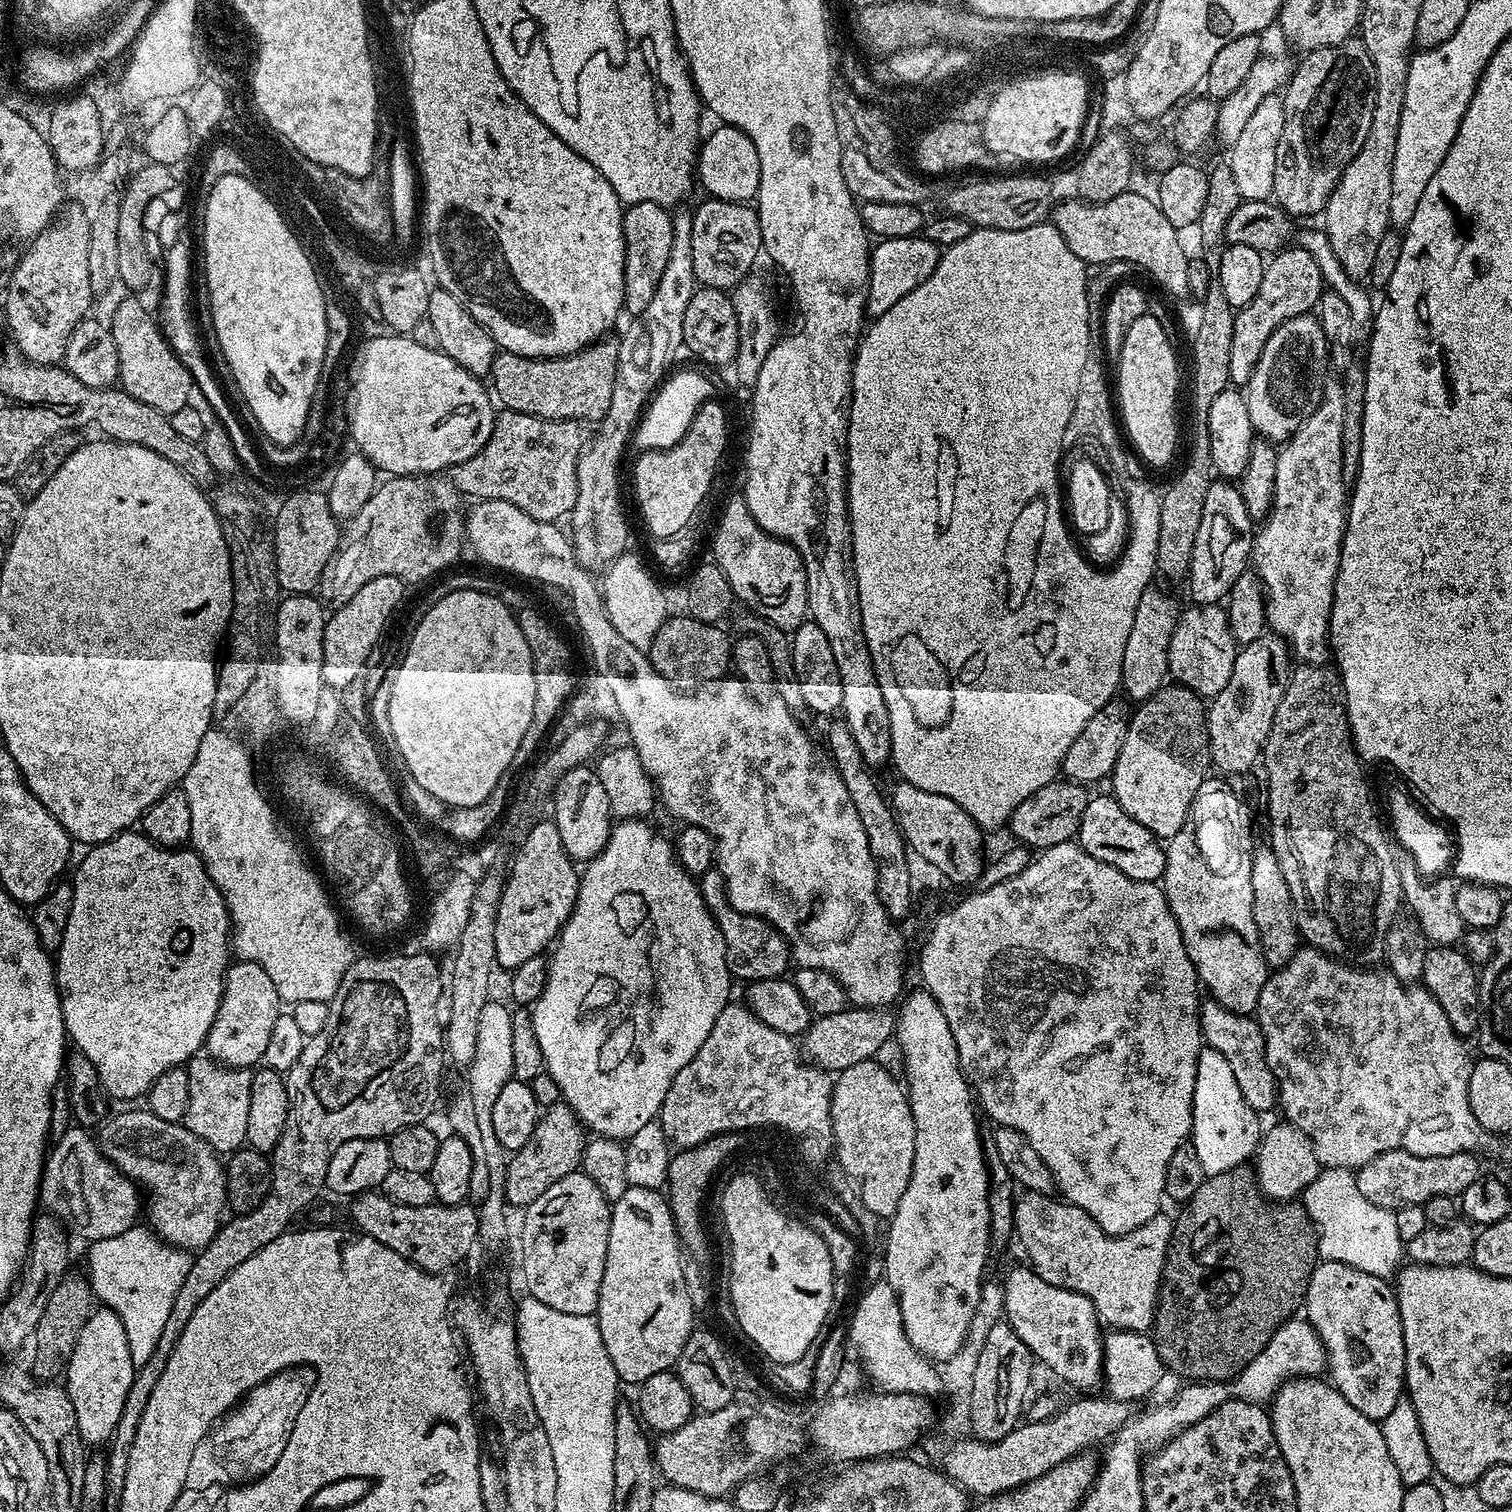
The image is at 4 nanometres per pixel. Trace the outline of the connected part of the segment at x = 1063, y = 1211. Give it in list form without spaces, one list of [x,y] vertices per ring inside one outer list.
[[[1024,1192],[1015,1201],[1015,1235],[1028,1251],[1027,1263],[1056,1288],[1086,1294],[1112,1330],[1147,1333],[1151,1329],[1173,1223],[1171,1215],[1161,1214],[1130,1234],[1108,1236],[1086,1210],[1073,1208],[1055,1195]]]

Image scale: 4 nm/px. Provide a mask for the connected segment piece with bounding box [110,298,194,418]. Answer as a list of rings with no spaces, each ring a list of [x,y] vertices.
[[[132,298],[136,300],[124,300],[112,312],[112,320],[110,319],[110,327],[114,334],[114,342],[118,346],[118,370],[120,371],[119,387],[126,393],[130,394],[130,398],[138,398],[138,402],[146,402],[146,406],[154,406],[154,410],[165,412],[170,418],[178,410],[189,407],[191,396],[194,396],[194,385],[191,378],[190,370],[186,370],[186,366],[182,366],[182,362],[178,358],[178,354],[174,354],[174,350],[166,342],[166,338],[162,334],[159,324],[156,323],[156,317],[140,301],[140,298]]]

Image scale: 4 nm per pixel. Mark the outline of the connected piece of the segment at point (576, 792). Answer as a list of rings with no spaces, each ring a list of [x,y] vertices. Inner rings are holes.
[[[585,766],[567,772],[558,782],[551,804],[551,815],[558,826],[558,834],[562,834],[566,854],[576,862],[587,862],[595,858],[606,846],[609,831],[614,824],[610,802],[606,802],[606,790],[602,782],[598,782],[595,770]]]

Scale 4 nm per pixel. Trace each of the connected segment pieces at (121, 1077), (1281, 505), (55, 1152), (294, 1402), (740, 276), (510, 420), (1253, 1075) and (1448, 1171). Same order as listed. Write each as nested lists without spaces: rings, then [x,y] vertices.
[[[136,830],[121,832],[112,840],[89,847],[84,861],[76,868],[76,877],[70,880],[72,885],[72,905],[66,922],[66,934],[62,934],[62,942],[54,956],[56,970],[56,989],[60,995],[60,1009],[64,1019],[64,1031],[67,1039],[72,1040],[75,1051],[80,1052],[98,1070],[100,1087],[113,1101],[136,1100],[147,1097],[150,1086],[166,1074],[166,1070],[187,1065],[193,1056],[205,1047],[210,1026],[214,1026],[214,1018],[220,1009],[224,997],[224,976],[228,973],[230,959],[230,941],[232,939],[232,920],[228,917],[228,907],[214,882],[208,877],[208,871],[195,850],[177,850],[164,848],[149,840],[147,836]]]
[[[1329,379],[1324,396],[1299,429],[1279,445],[1278,475],[1274,478],[1274,498],[1268,516],[1259,525],[1252,541],[1251,563],[1264,584],[1268,605],[1268,628],[1288,645],[1291,655],[1305,664],[1323,664],[1329,659],[1328,619],[1334,602],[1336,575],[1340,569],[1340,551],[1344,527],[1348,524],[1350,488],[1342,474],[1342,434],[1344,424],[1344,388]]]
[[[70,1126],[64,1132],[45,1155],[38,1197],[41,1205],[84,1242],[117,1237],[135,1227],[138,1212],[142,1210],[142,1196],[135,1181],[105,1159],[89,1131]]]
[[[309,1365],[287,1368],[274,1374],[266,1382],[254,1386],[247,1395],[214,1428],[212,1436],[212,1460],[217,1469],[224,1470],[227,1464],[244,1464],[244,1472],[260,1472],[263,1476],[278,1462],[298,1413],[306,1406],[310,1390],[314,1390],[316,1371]]]
[[[704,198],[693,214],[693,260],[697,285],[735,289],[753,271],[752,263],[762,256],[762,226],[751,203]]]
[[[501,411],[496,417],[490,438],[474,458],[455,464],[450,469],[450,479],[456,491],[465,497],[476,496],[477,501],[501,500],[518,506],[530,518],[551,524],[572,513],[578,496],[578,460],[586,445],[585,425],[578,420],[543,420],[530,414]]]
[[[1205,999],[1200,1006],[1200,1030],[1205,1045],[1218,1050],[1230,1062],[1242,1095],[1254,1111],[1265,1114],[1278,1104],[1276,1079],[1264,1057],[1264,1039],[1262,1030],[1252,1016],[1239,1016],[1226,1010],[1217,1000]]]
[[[1390,1150],[1386,1154],[1378,1154],[1370,1162],[1366,1162],[1356,1172],[1358,1190],[1374,1202],[1374,1206],[1401,1208],[1403,1204],[1425,1204],[1432,1196],[1451,1196],[1459,1198],[1482,1174],[1481,1161],[1473,1153],[1459,1152],[1445,1156],[1419,1156],[1402,1150]]]

